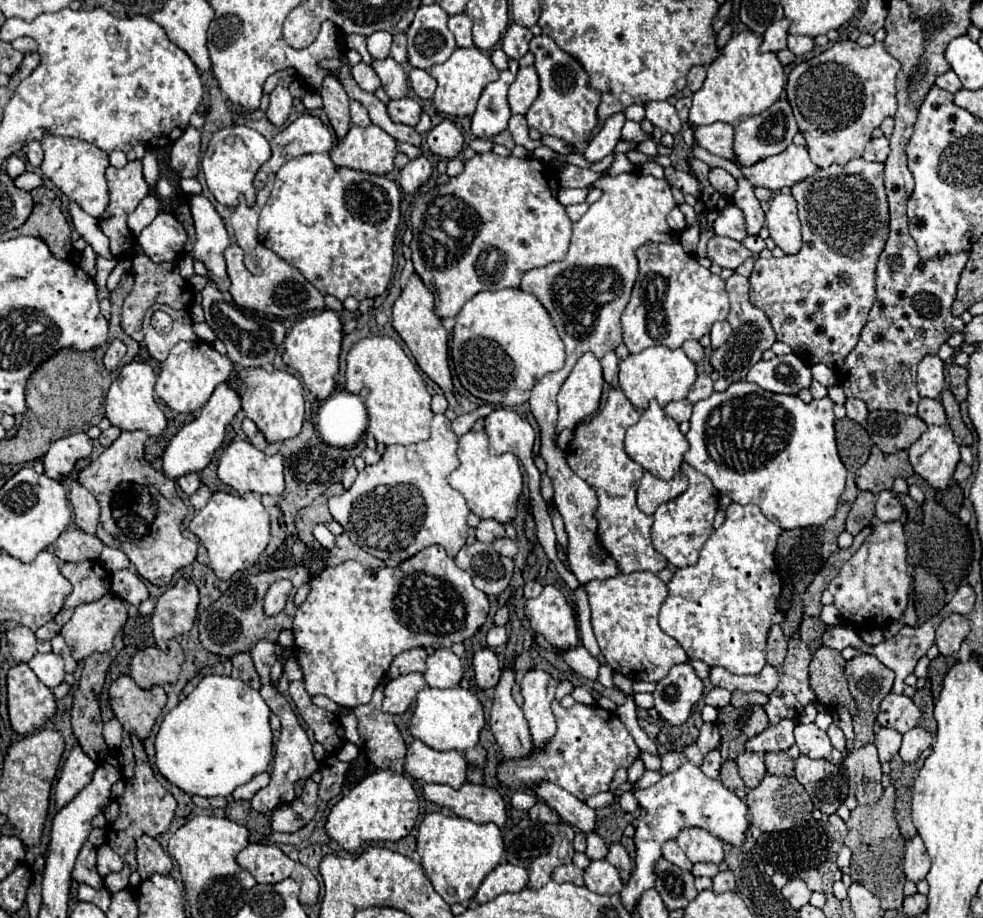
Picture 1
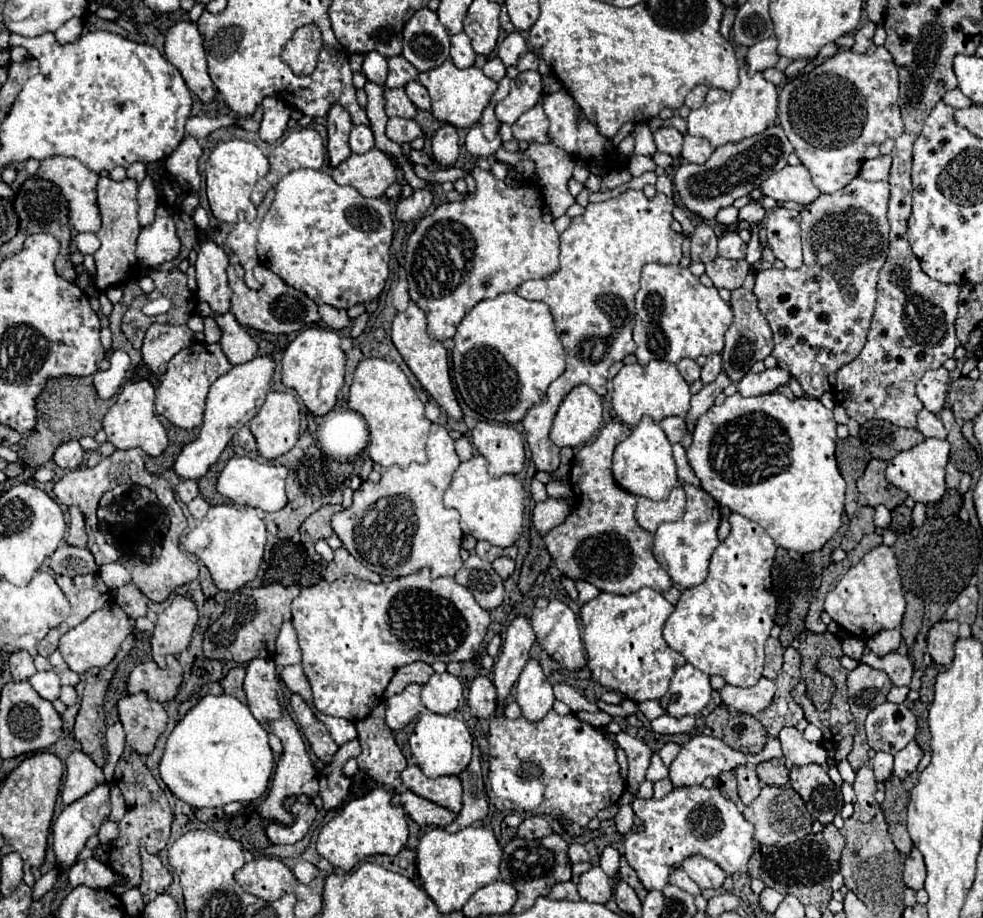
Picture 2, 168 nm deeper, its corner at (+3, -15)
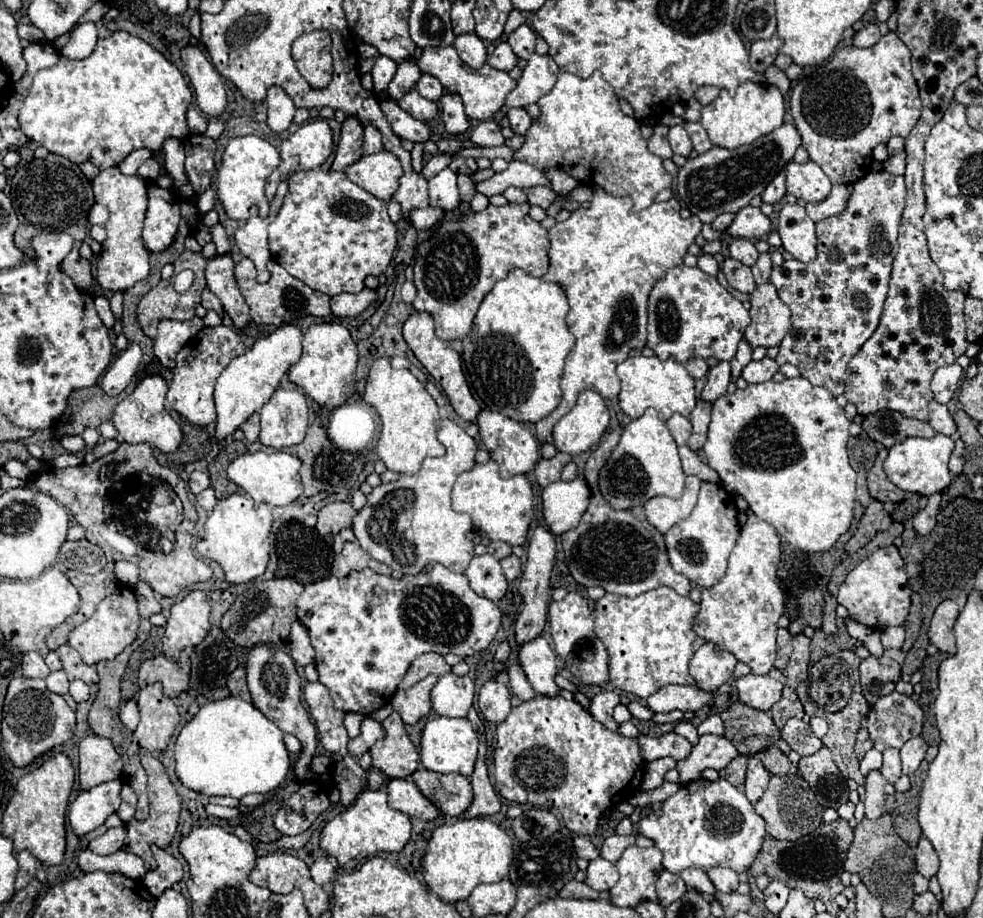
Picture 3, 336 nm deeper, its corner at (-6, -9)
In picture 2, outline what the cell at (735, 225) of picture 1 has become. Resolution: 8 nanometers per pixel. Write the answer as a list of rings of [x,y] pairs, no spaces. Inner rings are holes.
[[[736,232],[724,234],[724,236],[718,240],[718,256],[740,260],[740,258],[746,256],[746,242],[744,242]]]

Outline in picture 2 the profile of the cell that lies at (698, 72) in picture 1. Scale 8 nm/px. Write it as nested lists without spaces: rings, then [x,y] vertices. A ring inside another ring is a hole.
[[[696,86],[696,88],[692,88],[690,92],[688,92],[688,96],[686,96],[686,106],[688,108],[700,108],[702,106],[702,102],[704,102],[704,96],[706,96],[706,86]]]

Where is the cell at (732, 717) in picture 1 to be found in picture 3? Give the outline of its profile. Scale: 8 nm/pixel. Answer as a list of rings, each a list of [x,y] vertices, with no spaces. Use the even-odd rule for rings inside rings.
[[[733,702],[727,710],[721,712],[721,718],[725,722],[725,738],[733,742],[733,746],[739,750],[739,754],[743,756],[751,756],[757,754],[765,748],[769,748],[773,742],[779,740],[779,728],[775,726],[773,718],[767,712],[755,710],[743,702]]]

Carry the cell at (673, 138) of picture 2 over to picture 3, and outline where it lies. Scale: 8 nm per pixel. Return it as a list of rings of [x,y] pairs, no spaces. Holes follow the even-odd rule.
[[[671,126],[669,128],[669,142],[671,142],[671,148],[675,154],[689,158],[689,152],[693,150],[693,146],[691,146],[691,138],[683,126]]]

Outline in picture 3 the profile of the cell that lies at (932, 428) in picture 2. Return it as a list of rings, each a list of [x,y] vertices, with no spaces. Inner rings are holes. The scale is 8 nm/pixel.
[[[931,400],[931,402],[929,402],[929,416],[931,416],[929,424],[933,426],[935,432],[945,434],[945,436],[955,436],[957,426],[955,426],[953,416],[949,414],[949,410],[947,410],[945,404],[939,404],[939,402]]]

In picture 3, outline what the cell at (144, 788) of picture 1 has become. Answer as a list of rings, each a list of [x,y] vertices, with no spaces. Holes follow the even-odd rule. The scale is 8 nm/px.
[[[141,750],[141,764],[143,768],[147,770],[147,792],[149,792],[149,802],[151,802],[151,814],[147,820],[143,822],[137,822],[135,818],[131,822],[127,822],[127,838],[125,838],[125,850],[127,852],[133,852],[137,856],[143,858],[147,870],[155,870],[157,862],[153,860],[153,854],[151,854],[151,846],[157,844],[159,848],[167,848],[169,842],[173,840],[175,836],[175,828],[177,828],[177,822],[179,822],[179,812],[181,812],[181,798],[175,790],[175,786],[171,784],[163,764],[151,756],[147,750]]]

